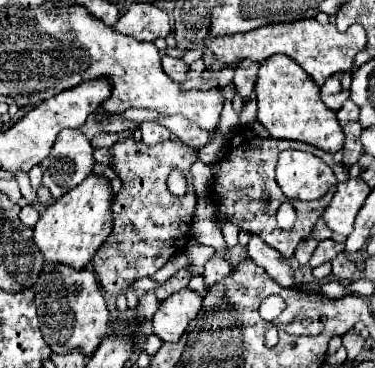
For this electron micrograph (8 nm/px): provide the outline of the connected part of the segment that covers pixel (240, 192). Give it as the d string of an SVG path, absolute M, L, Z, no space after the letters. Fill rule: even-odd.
M247 137L247 139L239 139L239 141L231 141L231 149L227 153L227 157L221 161L221 171L219 175L215 177L213 181L213 201L215 205L219 207L219 213L217 217L229 217L231 221L235 221L241 229L249 231L249 233L255 233L259 235L267 245L271 245L273 249L277 249L285 259L293 257L299 241L303 241L315 221L321 217L323 209L329 205L329 199L333 197L335 189L331 187L321 199L317 201L291 201L295 211L297 211L297 221L295 221L295 227L291 231L283 231L277 227L277 221L275 221L275 213L279 209L279 205L283 201L289 201L285 199L285 195L281 193L279 185L275 183L275 165L277 165L277 155L283 151L283 149L295 149L295 145L301 145L301 149L309 151L309 153L315 153L317 157L321 157L325 163L335 163L331 153L325 153L323 149L317 149L313 145L307 145L307 143L297 143L297 141L287 141L287 139L273 139L273 137L267 137L267 139L261 139L261 137ZM269 195L271 199L271 205L269 207L263 207L263 197Z

